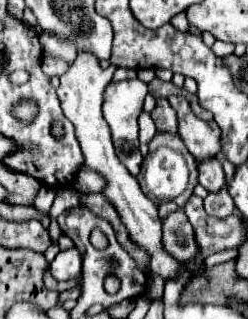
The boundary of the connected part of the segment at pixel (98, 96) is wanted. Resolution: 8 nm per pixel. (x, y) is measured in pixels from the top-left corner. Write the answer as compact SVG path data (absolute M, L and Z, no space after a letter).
M81 50L77 52L75 62L69 66L69 70L59 78L61 84L57 88L59 100L61 100L61 108L63 114L75 124L75 132L77 132L77 140L81 144L83 156L85 156L85 166L99 172L109 184L105 188L105 196L113 202L113 206L117 208L123 224L127 226L131 238L143 248L147 250L150 256L149 270L161 276L161 278L175 278L181 262L175 260L171 254L167 254L161 244L159 244L159 234L161 234L161 222L159 222L159 202L153 202L149 196L143 194L139 182L135 178L129 178L129 172L125 170L125 166L119 162L119 158L115 156L113 150L113 142L111 142L111 130L103 118L101 106L103 106L103 92L105 86L111 82L113 72L105 72L99 66L99 60L95 54Z

